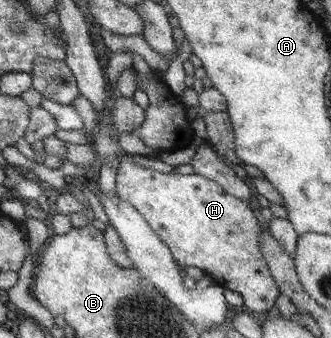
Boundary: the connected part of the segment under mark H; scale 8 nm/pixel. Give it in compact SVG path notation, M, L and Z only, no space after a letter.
M127 157L121 160L115 176L118 197L131 203L144 214L145 221L152 226L153 232L172 250L177 263L183 267L197 267L203 270L205 275L209 275L215 284L225 285L226 289L237 292L251 312L269 311L275 305L275 301L282 294L279 293L280 287L272 277L268 263L265 262L264 251L261 249L263 227L259 227L255 213L245 201L235 199L222 185L199 174L163 173L139 166Z

